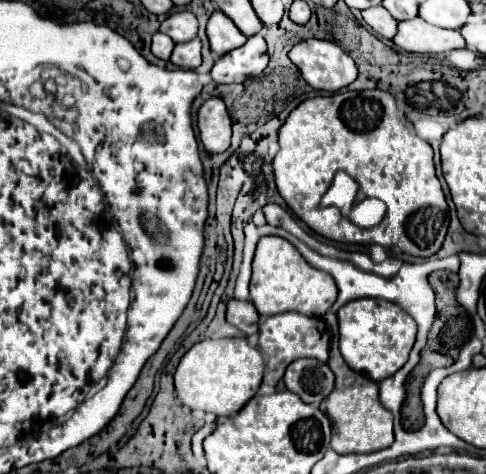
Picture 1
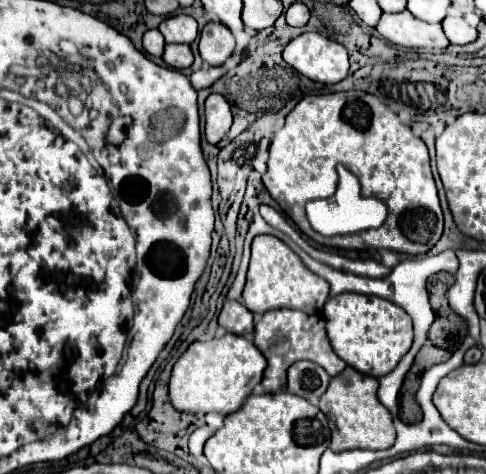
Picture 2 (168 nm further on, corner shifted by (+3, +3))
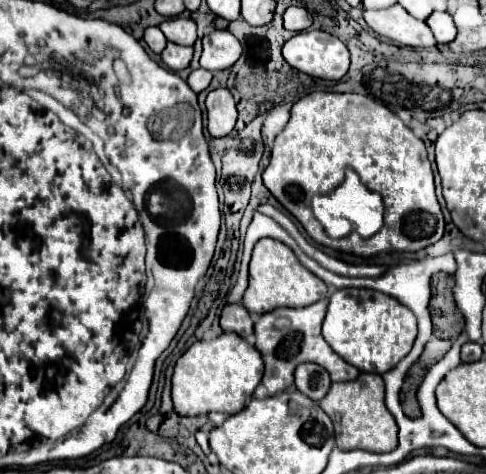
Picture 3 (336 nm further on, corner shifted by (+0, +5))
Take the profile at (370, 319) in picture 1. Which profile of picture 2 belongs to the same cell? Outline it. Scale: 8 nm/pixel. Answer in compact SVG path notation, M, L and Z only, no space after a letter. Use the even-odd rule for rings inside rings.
M342 293L326 301L322 315L334 353L360 373L382 377L390 373L412 345L412 319L392 301L376 295Z

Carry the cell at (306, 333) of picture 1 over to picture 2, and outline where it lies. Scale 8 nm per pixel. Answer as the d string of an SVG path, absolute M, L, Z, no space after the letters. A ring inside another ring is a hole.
M296 309L266 311L256 321L254 345L260 349L260 353L268 361L268 367L266 367L264 379L262 379L262 385L266 387L268 393L276 393L286 385L286 369L300 359L308 359L308 361L322 365L332 377L338 375L346 367L346 363L332 351L328 335L326 335L326 321L318 313L306 315Z

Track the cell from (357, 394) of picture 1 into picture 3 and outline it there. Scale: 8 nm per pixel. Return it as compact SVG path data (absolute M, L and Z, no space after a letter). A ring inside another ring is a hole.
M361 373L355 381L331 385L319 405L335 425L335 441L341 451L365 449L373 453L387 453L397 447L397 425L393 415L387 411L383 397L385 381L379 373Z

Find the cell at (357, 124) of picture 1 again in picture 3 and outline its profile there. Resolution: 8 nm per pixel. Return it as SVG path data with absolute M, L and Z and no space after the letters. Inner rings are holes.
M315 91L299 99L291 109L289 123L275 137L271 163L263 171L263 181L315 243L335 251L359 257L373 257L383 251L419 251L437 243L445 229L423 141L393 111L357 93ZM347 167L361 177L367 189L377 191L385 201L385 223L381 231L367 239L357 233L331 239L311 211L313 195L341 185Z

